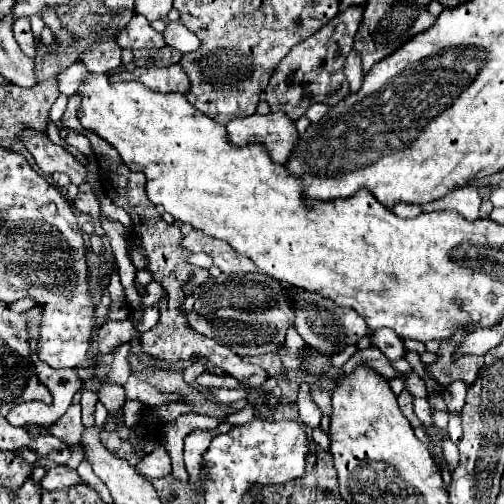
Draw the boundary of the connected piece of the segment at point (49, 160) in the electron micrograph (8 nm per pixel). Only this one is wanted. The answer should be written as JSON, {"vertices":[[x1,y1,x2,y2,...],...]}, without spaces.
{"vertices":[[43,134,41,138,29,138,29,142,25,144,27,150,33,154,37,166,45,172,65,172,73,184,81,186,87,182,87,172,85,166,81,162,77,162,73,158,73,154,69,154,65,148,53,144,47,134]]}

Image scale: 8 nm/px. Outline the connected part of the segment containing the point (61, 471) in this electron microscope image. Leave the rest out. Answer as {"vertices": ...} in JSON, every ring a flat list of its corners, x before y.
{"vertices":[[53,466,45,472,45,476,41,478,41,488,43,490,61,490,61,488,69,488,79,484,79,476,75,470,67,470,65,466]]}

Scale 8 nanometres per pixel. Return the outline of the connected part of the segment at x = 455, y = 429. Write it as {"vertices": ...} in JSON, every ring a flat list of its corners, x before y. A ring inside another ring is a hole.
{"vertices":[[449,414,449,438,457,444,461,440,461,414]]}

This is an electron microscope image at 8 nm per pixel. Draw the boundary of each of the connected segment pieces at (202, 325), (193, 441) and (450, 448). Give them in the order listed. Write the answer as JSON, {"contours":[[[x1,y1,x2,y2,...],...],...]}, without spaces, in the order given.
{"contours":[[[221,274,209,278,181,302,179,310,187,312,187,322,193,330,221,342,245,360,275,352,285,338,285,330,293,324,293,310,285,302,285,290,265,274,233,274,233,278]],[[223,421,215,430,193,430,185,436,185,466,189,473,189,483,192,488,199,493,201,489,200,470,201,454,207,450,209,442,213,436,228,432,234,425,228,421]],[[449,438,443,440,443,454,445,454,445,458,449,460,451,470,455,470,455,466,457,466,457,446,455,446]]]}

